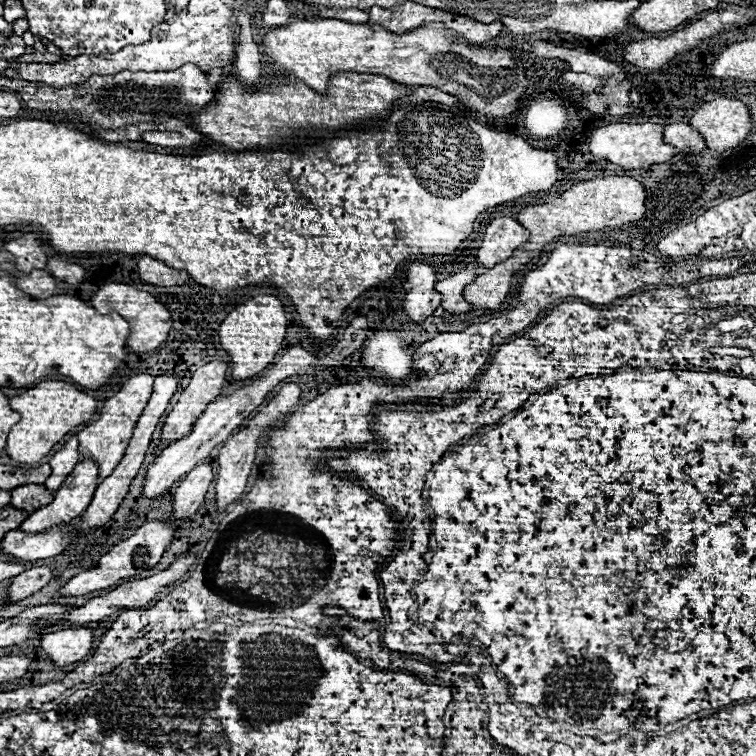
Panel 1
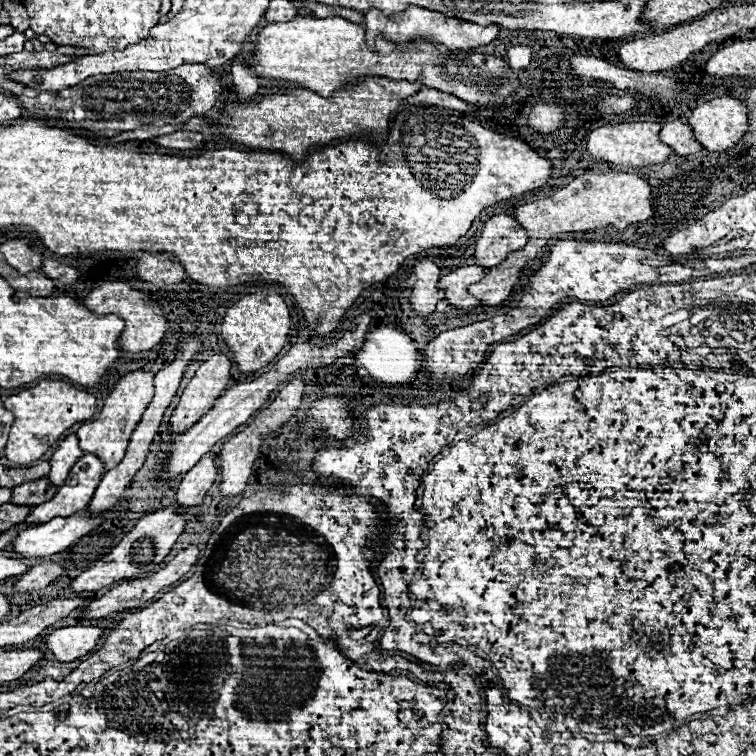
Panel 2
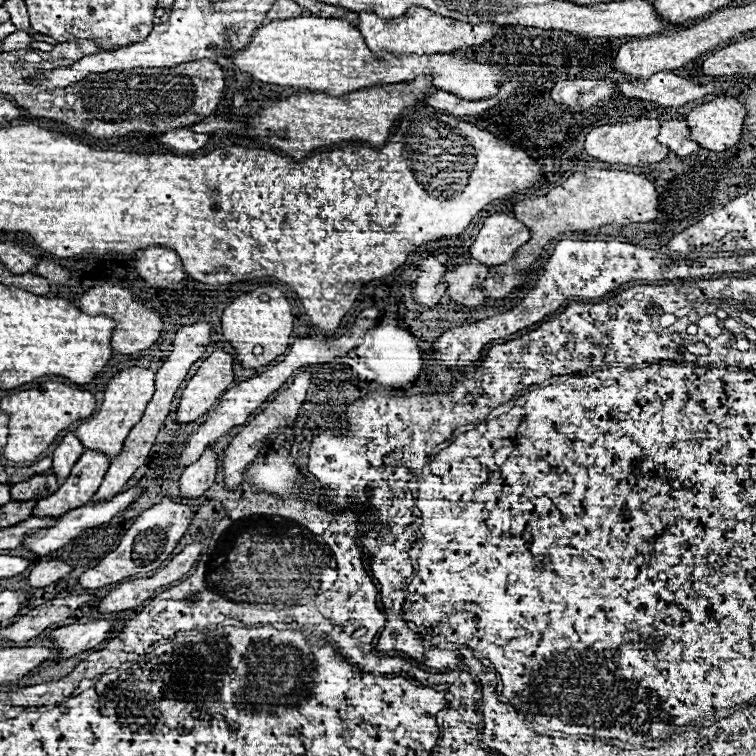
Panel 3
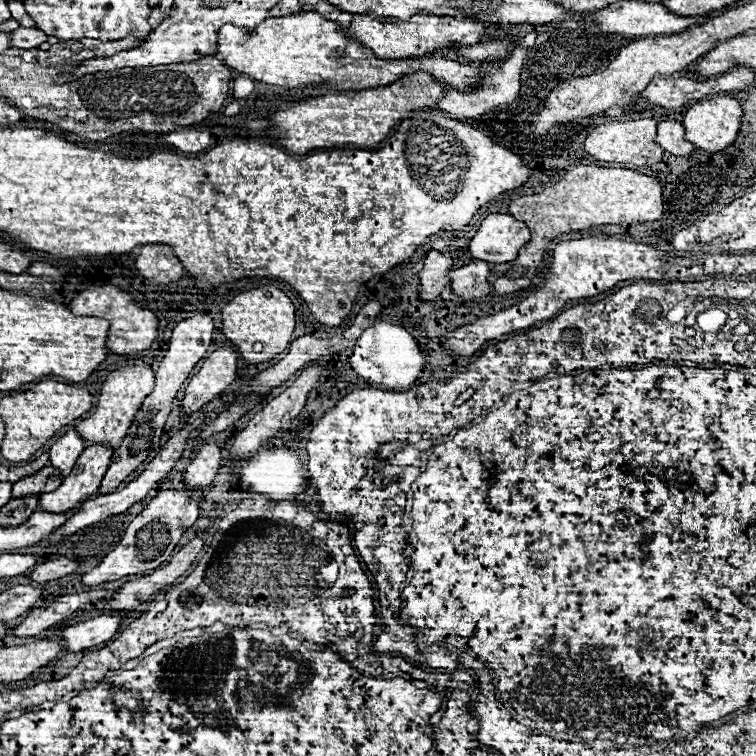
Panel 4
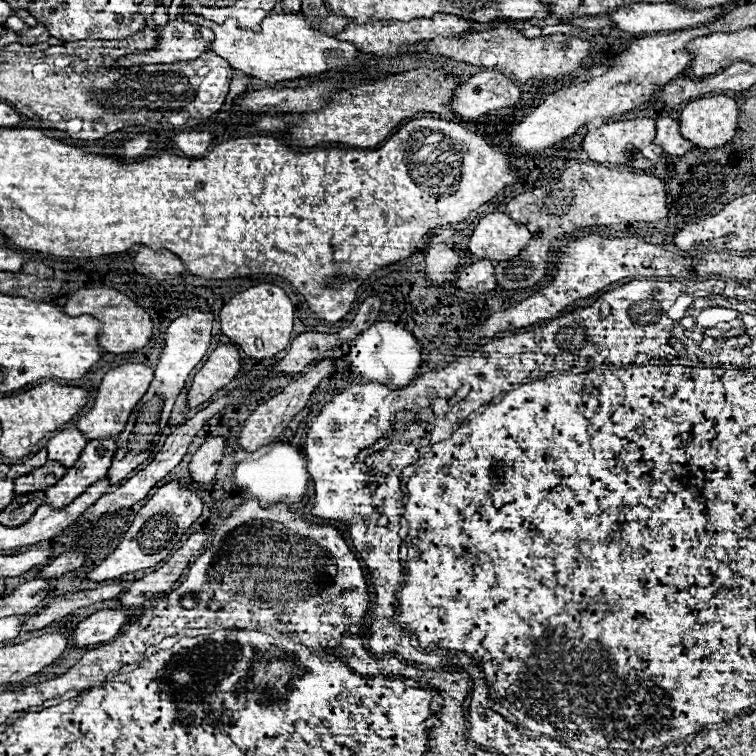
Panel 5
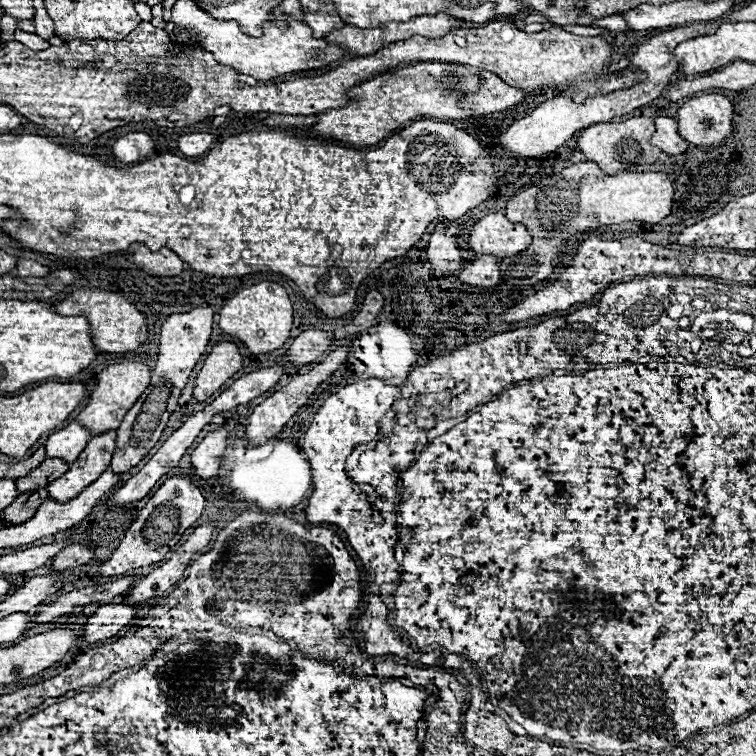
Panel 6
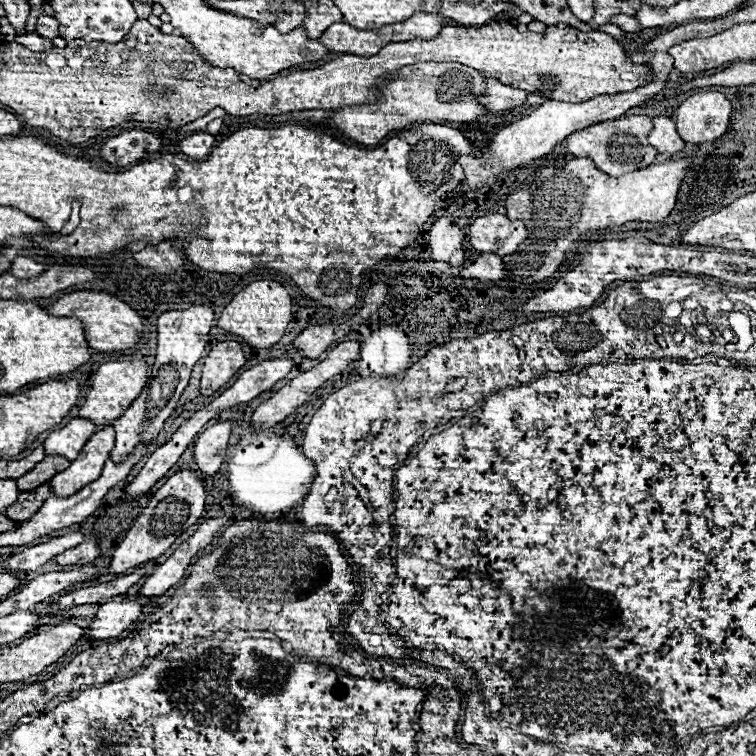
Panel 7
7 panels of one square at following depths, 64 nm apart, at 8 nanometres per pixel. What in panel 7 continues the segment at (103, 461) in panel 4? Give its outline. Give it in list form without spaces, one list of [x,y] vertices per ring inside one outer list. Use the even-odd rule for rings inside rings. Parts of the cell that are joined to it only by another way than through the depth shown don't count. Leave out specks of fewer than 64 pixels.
[[[102,426],[98,432],[94,432],[76,460],[72,460],[70,468],[56,474],[50,480],[50,486],[56,496],[70,496],[78,492],[78,488],[84,488],[86,484],[94,482],[106,462],[106,456],[114,448],[114,430],[112,426]]]

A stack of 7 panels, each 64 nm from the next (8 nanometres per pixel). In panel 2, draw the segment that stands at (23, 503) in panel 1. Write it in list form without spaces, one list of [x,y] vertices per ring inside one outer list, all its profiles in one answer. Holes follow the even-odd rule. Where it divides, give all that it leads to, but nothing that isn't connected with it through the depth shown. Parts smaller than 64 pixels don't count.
[[[40,478],[40,480],[32,480],[32,482],[24,482],[16,488],[12,488],[12,500],[14,504],[40,504],[42,500],[50,500],[50,496],[54,496],[58,488],[48,480],[48,478]]]

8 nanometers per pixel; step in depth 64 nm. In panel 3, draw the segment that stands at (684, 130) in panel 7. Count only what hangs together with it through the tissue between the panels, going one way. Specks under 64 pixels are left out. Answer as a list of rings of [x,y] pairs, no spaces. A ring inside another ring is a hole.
[[[728,96],[714,98],[692,108],[686,116],[690,140],[710,152],[722,152],[734,146],[742,134],[746,108]]]

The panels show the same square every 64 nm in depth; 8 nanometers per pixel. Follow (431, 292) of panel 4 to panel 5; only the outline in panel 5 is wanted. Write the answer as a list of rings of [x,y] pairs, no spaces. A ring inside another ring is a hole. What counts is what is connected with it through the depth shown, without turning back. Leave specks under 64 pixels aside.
[[[440,242],[440,244],[430,244],[428,254],[426,254],[426,274],[428,280],[432,280],[434,284],[444,284],[448,280],[452,280],[454,272],[458,270],[456,266],[456,252]]]

